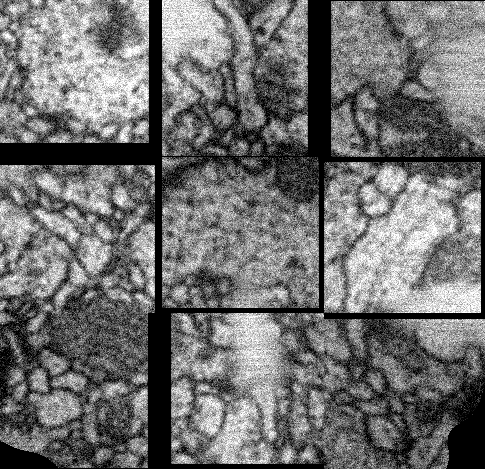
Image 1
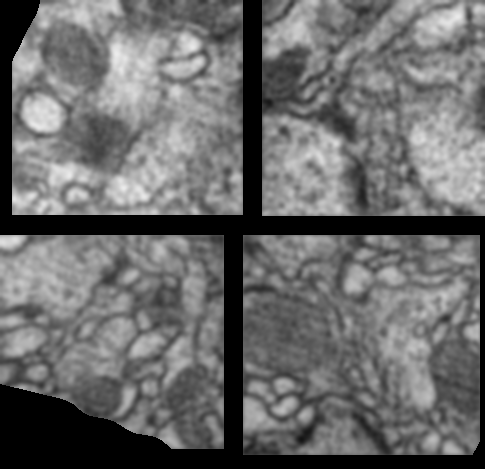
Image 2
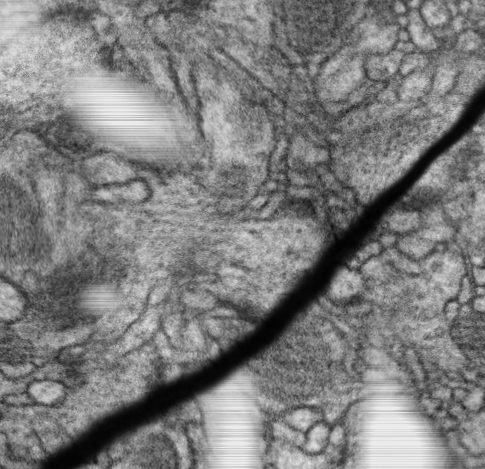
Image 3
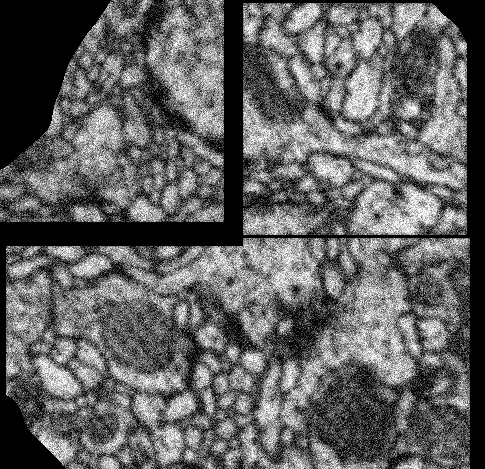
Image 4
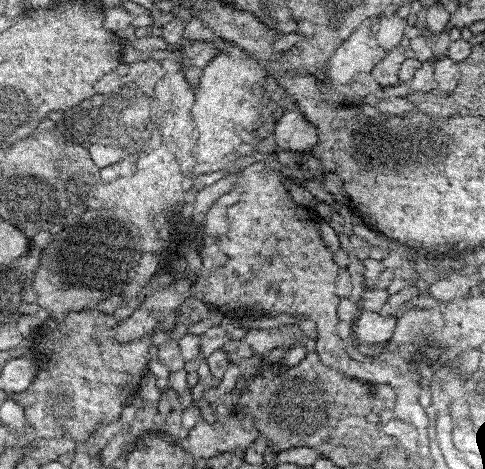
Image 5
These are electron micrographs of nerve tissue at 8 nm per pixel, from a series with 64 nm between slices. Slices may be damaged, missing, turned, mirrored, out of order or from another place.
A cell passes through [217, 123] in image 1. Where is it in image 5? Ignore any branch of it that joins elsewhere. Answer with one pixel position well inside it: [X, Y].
[296, 134]

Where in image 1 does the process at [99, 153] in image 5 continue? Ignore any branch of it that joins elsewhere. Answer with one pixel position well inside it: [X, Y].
[392, 179]

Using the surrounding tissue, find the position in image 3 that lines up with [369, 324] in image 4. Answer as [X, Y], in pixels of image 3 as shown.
[159, 220]

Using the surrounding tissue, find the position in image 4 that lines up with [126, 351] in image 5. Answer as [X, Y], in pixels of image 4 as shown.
[255, 444]

